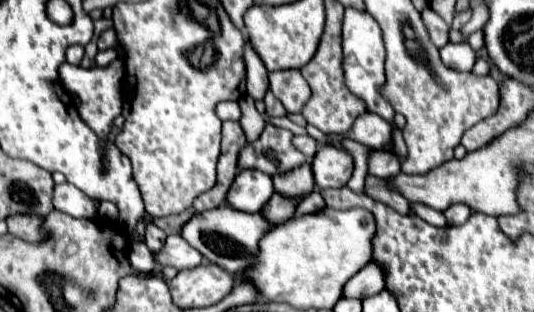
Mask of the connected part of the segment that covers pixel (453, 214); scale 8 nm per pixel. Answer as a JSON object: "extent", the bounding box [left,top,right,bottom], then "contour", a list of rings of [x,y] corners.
{"extent":[444,205,470,225],"contour":[[[452,205],[452,207],[448,207],[444,211],[444,215],[446,215],[450,225],[460,225],[460,223],[464,223],[470,217],[470,207],[466,207],[466,205]]]}

